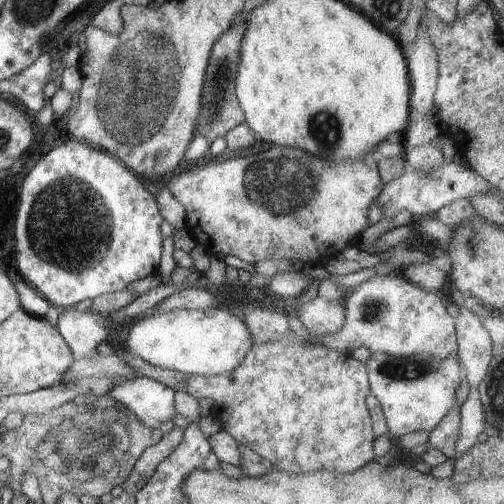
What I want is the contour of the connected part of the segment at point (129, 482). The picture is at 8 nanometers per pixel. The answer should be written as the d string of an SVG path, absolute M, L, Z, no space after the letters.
M175 426L173 430L169 430L167 434L163 434L157 444L153 444L153 446L147 448L147 450L143 450L141 456L137 458L131 474L129 474L129 476L125 478L125 482L121 484L123 492L129 492L129 494L135 496L135 494L147 484L147 480L153 476L155 468L181 444L183 436L185 436L185 430Z

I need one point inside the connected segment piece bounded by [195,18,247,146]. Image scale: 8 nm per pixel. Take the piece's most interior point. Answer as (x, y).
(219, 112)

